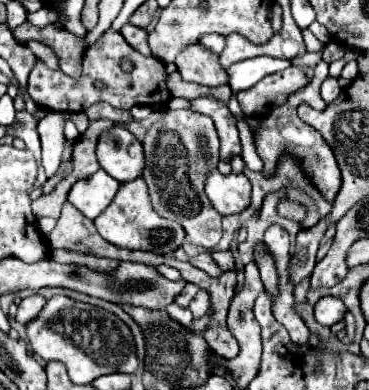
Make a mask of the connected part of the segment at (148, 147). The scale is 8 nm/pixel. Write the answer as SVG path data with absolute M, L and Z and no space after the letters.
M165 110L163 116L151 124L143 140L145 170L143 180L149 186L151 202L159 216L179 220L189 242L211 250L221 240L221 216L211 208L205 194L205 180L219 164L219 138L209 116L191 110Z

